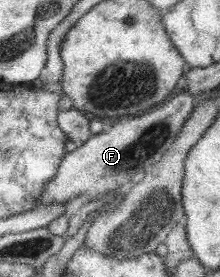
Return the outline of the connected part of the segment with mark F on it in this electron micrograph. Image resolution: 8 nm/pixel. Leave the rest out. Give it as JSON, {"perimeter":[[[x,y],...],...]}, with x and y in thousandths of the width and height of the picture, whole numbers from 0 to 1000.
{"perimeter":[[[823,325],[777,361],[750,361],[650,415],[555,422],[495,473],[418,484],[373,527],[300,549],[173,740],[291,733],[377,700],[395,704],[409,729],[527,675],[568,690],[591,671],[586,650],[609,625],[664,621],[732,578],[750,545],[795,513],[805,480],[877,404],[882,383],[886,350],[868,332]]]}

